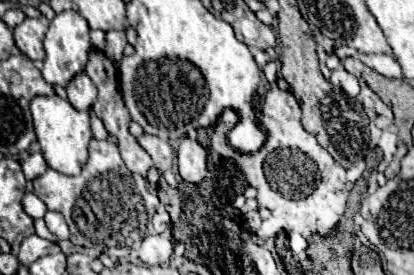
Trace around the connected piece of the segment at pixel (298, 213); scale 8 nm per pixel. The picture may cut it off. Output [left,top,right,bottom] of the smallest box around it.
[212,86,352,238]

